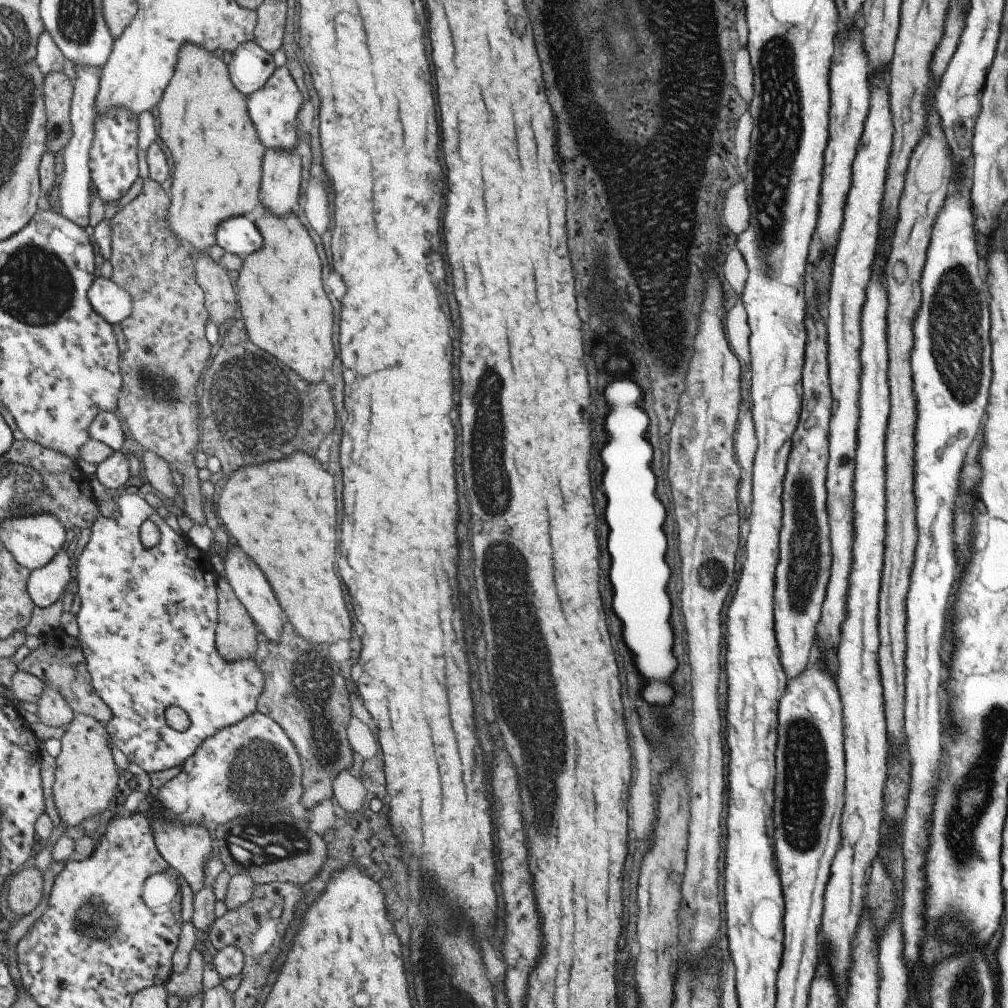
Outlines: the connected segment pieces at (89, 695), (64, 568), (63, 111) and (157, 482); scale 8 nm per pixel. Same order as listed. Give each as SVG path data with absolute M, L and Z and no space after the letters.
M61 626L52 630L50 635L39 638L40 644L18 664L21 671L35 674L50 687L58 690L66 698L69 706L77 713L94 716L99 722L108 723L113 716L112 708L97 694L92 683L91 673L77 637L71 636Z
M61 549L47 566L32 571L28 591L37 607L47 608L63 597L72 578L71 557Z
M63 71L46 75L45 100L48 110L48 150L54 153L67 148L74 135L72 100L74 80Z
M144 450L141 463L144 466L146 479L155 490L169 498L177 496L179 491L183 496L183 487L177 488L167 459L159 456L156 452Z

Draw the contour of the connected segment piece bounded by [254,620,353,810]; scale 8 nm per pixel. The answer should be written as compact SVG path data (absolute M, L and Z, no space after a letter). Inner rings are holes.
M287 620L284 621L279 644L263 636L264 634L259 632L257 654L254 658L257 666L264 673L264 688L259 696L256 711L272 718L294 744L302 766L304 791L300 803L305 810L313 809L321 800L332 798L333 779L338 772L347 771L352 762L353 750L346 737L346 725L351 718L349 699L347 699L348 691L345 689L343 680L339 678L339 672L335 672L337 664L325 660L327 644L314 645L313 642L302 639Z

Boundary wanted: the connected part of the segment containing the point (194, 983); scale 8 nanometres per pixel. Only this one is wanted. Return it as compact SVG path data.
M197 946L193 951L189 968L181 974L173 972L165 984L166 989L169 994L189 1002L192 998L199 997L204 990L203 972L205 972L205 960Z

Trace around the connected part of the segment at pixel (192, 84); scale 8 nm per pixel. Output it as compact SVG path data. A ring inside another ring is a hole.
M195 43L185 44L181 49L176 73L158 104L158 117L160 138L165 138L164 144L169 146L175 162L168 214L170 225L192 253L206 253L205 248L218 244L216 232L221 221L251 212L259 204L261 156L266 148L248 114L247 97L233 86L222 58Z

